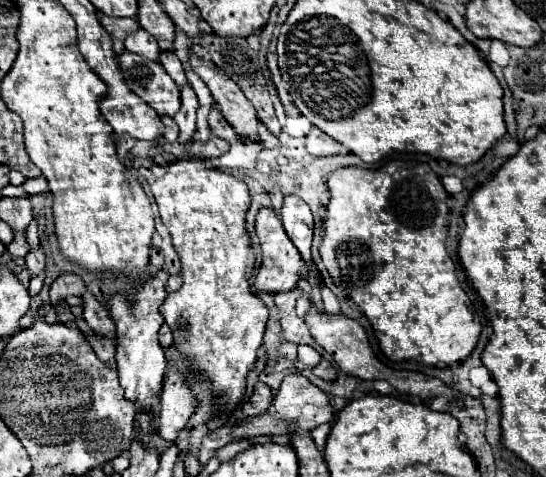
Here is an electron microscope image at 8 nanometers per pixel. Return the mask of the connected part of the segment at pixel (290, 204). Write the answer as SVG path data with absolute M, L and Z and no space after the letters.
M290 195L284 199L280 217L282 217L288 237L292 239L292 243L300 251L306 265L310 265L312 263L310 245L312 245L312 233L314 233L314 219L312 219L310 207L300 197Z

